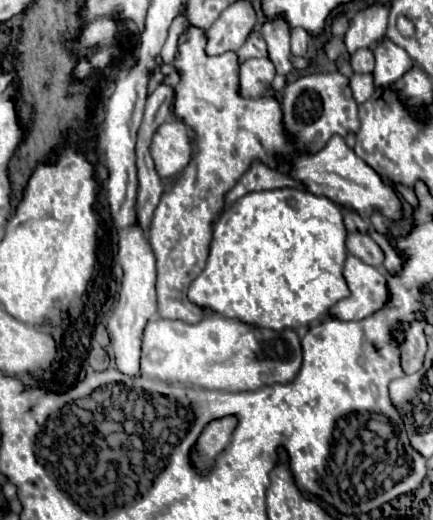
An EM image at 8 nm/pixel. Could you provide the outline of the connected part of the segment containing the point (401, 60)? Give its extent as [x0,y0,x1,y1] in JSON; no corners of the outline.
[374,40,414,86]

